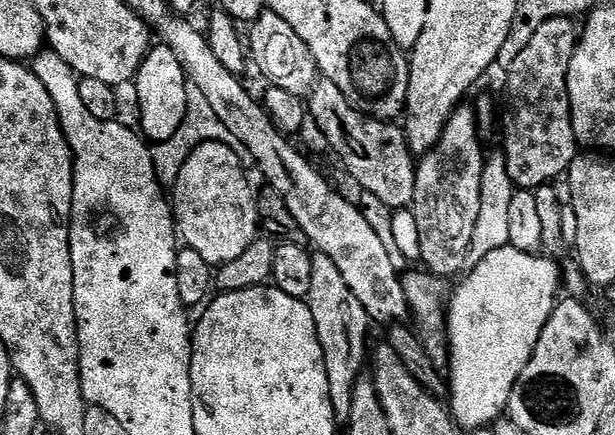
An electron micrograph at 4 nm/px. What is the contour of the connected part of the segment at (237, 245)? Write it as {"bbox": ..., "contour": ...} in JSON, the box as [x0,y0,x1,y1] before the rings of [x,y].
{"bbox":[171,142,259,268],"contour":[[[222,142],[199,144],[187,156],[179,180],[171,187],[171,205],[180,241],[188,249],[199,252],[214,268],[243,256],[259,237],[257,194],[245,175],[240,157],[234,147]]]}

